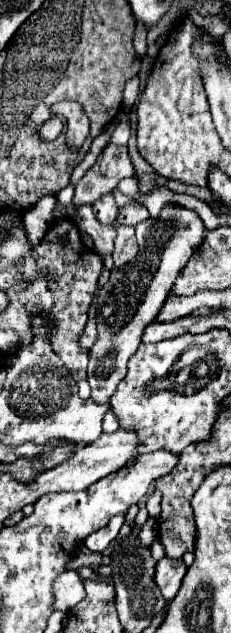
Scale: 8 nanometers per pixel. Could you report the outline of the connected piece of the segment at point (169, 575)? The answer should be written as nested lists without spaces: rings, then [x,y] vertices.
[[[162,558],[156,564],[156,574],[154,574],[154,582],[160,588],[164,600],[172,600],[178,590],[180,590],[180,582],[186,574],[186,564],[182,560],[170,560],[170,558]]]

